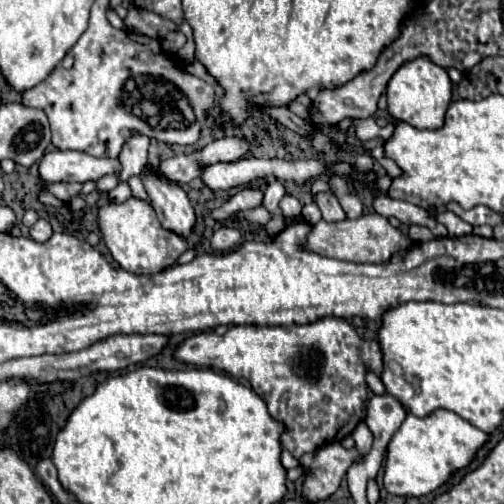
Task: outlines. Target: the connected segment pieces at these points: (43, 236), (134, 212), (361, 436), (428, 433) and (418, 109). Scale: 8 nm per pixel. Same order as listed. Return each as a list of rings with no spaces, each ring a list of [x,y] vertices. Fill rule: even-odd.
[[[38,219],[38,223],[30,229],[30,237],[38,243],[44,243],[46,239],[50,239],[50,235],[52,235],[52,227],[46,219]]]
[[[130,197],[124,203],[108,203],[98,213],[98,225],[106,247],[112,253],[112,259],[126,271],[134,275],[154,275],[154,271],[164,271],[174,265],[178,257],[188,249],[186,239],[178,237],[172,231],[162,229],[158,223],[156,211],[148,201]]]
[[[360,423],[360,425],[354,429],[352,437],[354,437],[356,445],[358,445],[360,455],[366,455],[366,453],[368,453],[368,449],[372,447],[372,433],[370,433],[370,429],[368,429],[364,423]]]
[[[438,409],[428,417],[416,417],[408,413],[402,427],[394,433],[388,443],[384,487],[390,495],[398,497],[424,497],[446,485],[452,473],[468,467],[478,449],[490,441],[490,435],[474,427],[470,421],[462,419],[452,411]]]
[[[418,57],[404,63],[388,83],[388,113],[396,121],[410,123],[418,129],[438,129],[444,123],[444,115],[452,103],[452,81],[448,73],[434,65],[428,57]]]

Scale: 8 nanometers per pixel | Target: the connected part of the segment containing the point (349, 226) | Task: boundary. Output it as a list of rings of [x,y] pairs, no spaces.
[[[366,213],[358,219],[344,219],[338,223],[326,223],[324,219],[314,223],[306,249],[334,257],[334,259],[346,259],[346,261],[356,261],[356,263],[386,263],[386,259],[392,259],[392,255],[410,249],[414,243],[408,235],[404,235],[400,229],[392,227],[386,217],[378,213]]]

